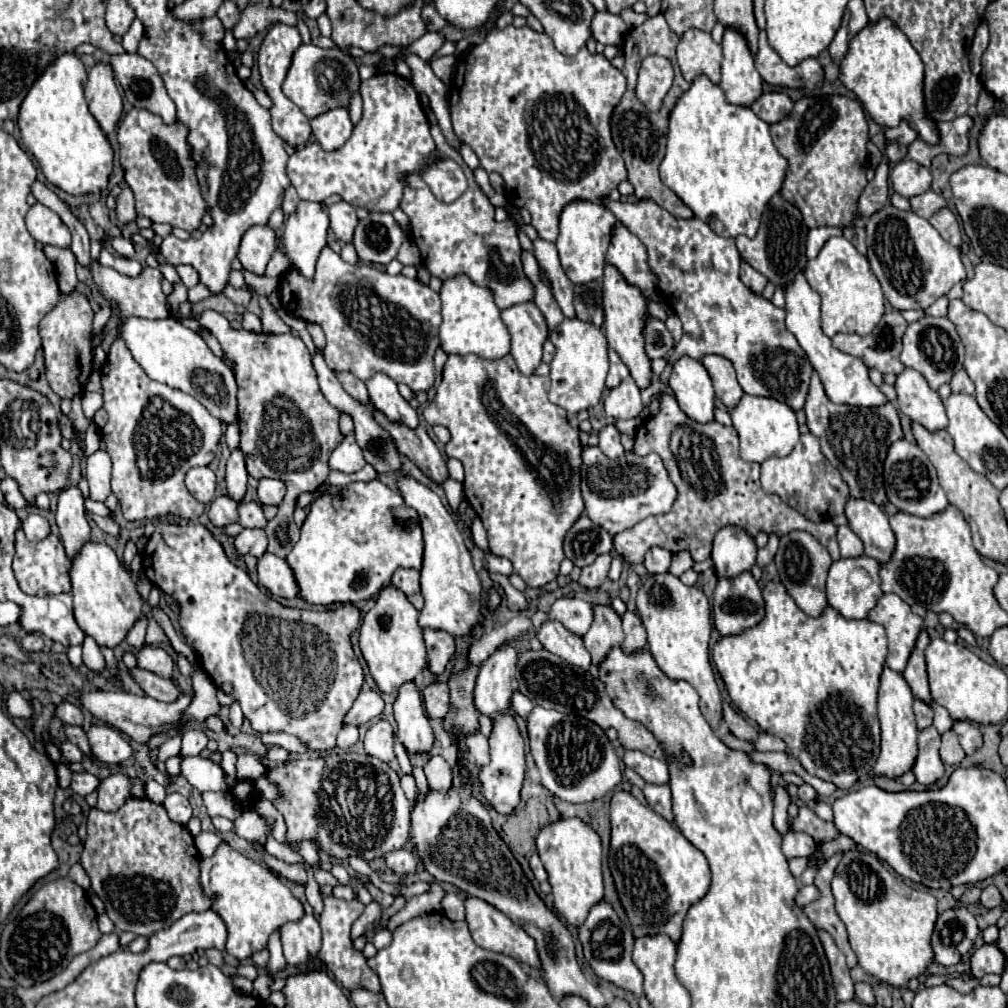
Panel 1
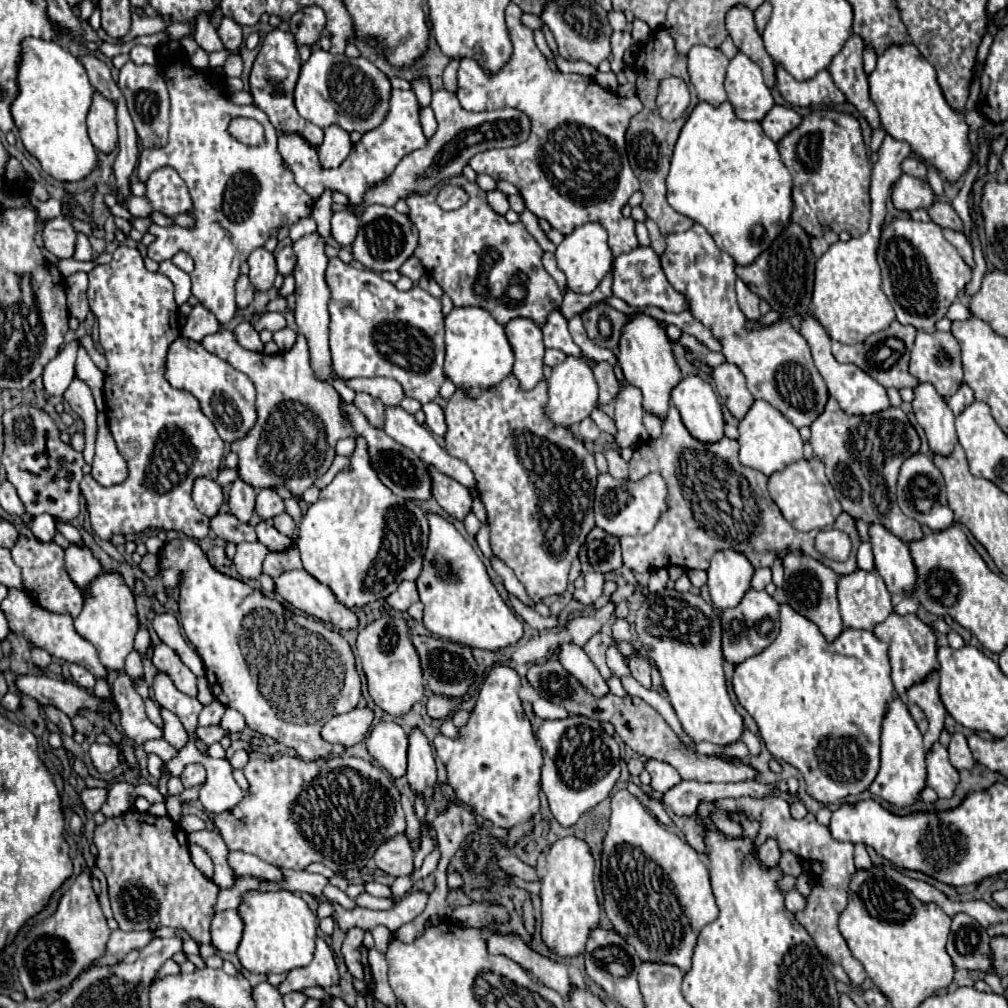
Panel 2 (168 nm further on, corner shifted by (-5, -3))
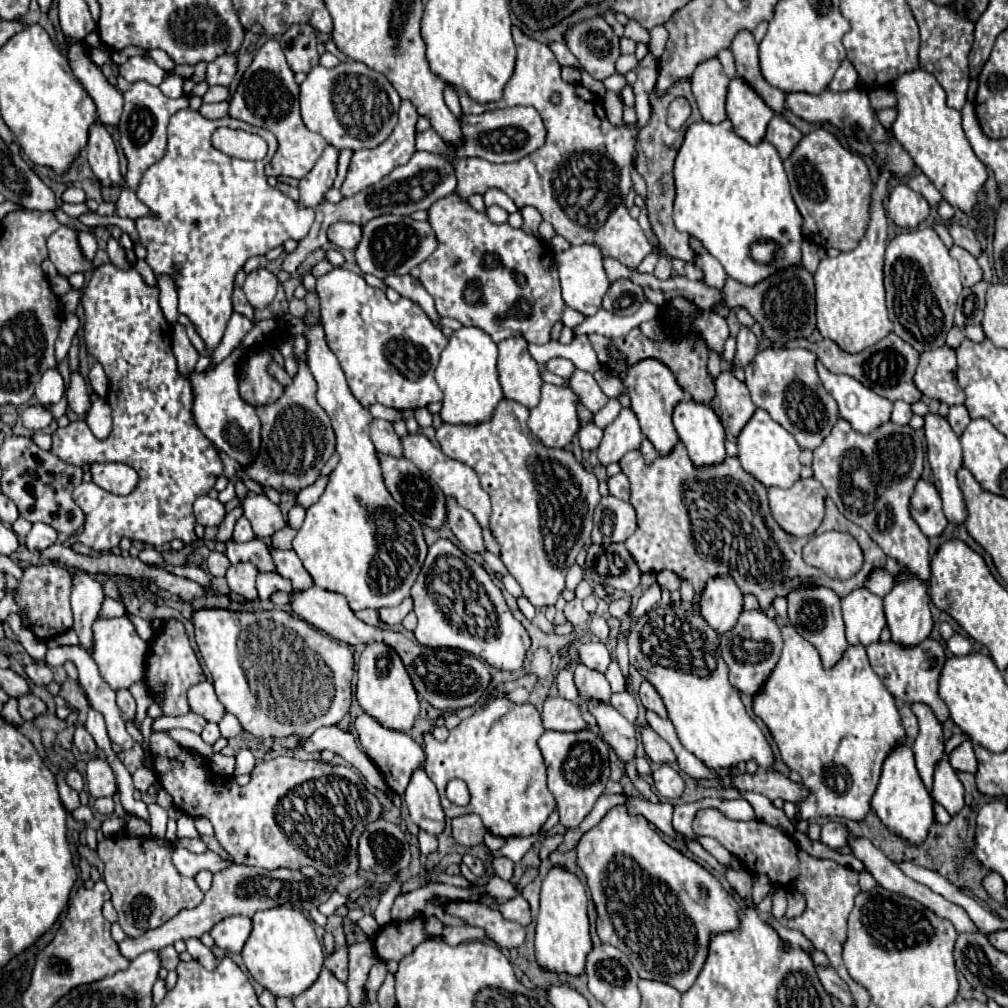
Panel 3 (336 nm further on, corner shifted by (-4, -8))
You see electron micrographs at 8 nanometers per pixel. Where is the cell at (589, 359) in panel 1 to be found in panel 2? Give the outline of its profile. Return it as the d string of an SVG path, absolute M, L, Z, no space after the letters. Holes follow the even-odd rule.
M567 356L567 360L559 366L553 366L553 374L547 380L547 406L545 406L545 416L557 424L557 426L565 426L571 428L573 424L581 422L583 418L587 418L591 414L593 408L597 408L597 382L591 374L591 366L587 366L587 362L579 360L579 358L571 358Z

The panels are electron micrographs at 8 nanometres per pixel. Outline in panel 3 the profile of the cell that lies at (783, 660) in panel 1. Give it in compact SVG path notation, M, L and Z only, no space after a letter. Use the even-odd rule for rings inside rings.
M792 625L782 627L782 637L784 649L780 661L762 685L762 691L754 695L752 711L770 729L770 735L780 749L782 761L790 767L790 771L800 773L802 783L810 791L800 805L800 817L846 817L860 821L870 809L870 799L880 779L882 761L890 749L906 737L896 701L872 671L864 645L850 645L834 667L824 669L818 649L812 643L806 643L806 639L802 639Z

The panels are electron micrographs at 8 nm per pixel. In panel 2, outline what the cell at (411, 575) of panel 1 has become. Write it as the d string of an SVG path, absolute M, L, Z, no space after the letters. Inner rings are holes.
M403 582L403 584L399 586L399 590L387 598L387 604L389 604L393 610L407 612L407 608L409 608L411 604L415 604L417 600L419 600L419 596L417 596L417 590L415 590L415 582Z

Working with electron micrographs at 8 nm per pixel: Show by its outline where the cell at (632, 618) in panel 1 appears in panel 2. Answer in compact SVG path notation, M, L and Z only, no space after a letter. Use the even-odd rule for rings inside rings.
M631 656L629 670L631 670L631 676L641 686L645 686L647 690L651 690L651 666L649 666L647 660L643 660L643 656Z

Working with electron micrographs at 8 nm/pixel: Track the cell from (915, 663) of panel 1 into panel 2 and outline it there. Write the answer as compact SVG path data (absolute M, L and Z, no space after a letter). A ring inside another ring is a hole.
M931 672L923 682L915 684L907 692L909 702L915 702L927 716L929 720L929 730L925 732L925 750L929 752L931 746L939 740L939 734L943 730L943 720L945 720L945 706L939 698L939 672Z

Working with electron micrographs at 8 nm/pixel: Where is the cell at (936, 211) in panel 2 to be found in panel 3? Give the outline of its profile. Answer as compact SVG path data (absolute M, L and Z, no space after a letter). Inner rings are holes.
M950 223L950 225L948 225L948 231L950 231L952 239L954 239L954 245L964 247L968 253L972 253L974 257L978 257L978 253L980 253L982 249L980 249L980 243L978 243L978 239L974 237L974 231L972 231L970 227L962 227L962 225L958 225L958 223Z

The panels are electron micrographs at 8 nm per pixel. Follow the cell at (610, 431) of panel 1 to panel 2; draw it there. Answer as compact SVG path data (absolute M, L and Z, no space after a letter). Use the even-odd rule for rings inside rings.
M613 448L605 450L605 458L607 458L607 464L609 464L609 474L617 480L627 480L629 468L627 468L627 462L619 456L619 452L613 450Z

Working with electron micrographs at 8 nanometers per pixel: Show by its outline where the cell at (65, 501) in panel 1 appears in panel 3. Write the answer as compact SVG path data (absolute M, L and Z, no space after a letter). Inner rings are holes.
M84 571L72 573L72 611L74 611L74 631L80 637L84 649L92 649L92 623L100 613L104 601L102 585Z

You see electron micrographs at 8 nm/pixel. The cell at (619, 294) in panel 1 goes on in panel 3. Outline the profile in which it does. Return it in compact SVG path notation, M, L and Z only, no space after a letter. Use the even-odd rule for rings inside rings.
M642 359L632 367L628 367L622 383L628 389L628 395L632 399L632 411L638 417L642 433L654 443L658 455L670 453L678 441L678 433L674 431L674 425L672 425L672 411L678 401L686 399L686 391L678 387L678 381L674 379L674 373L670 371L670 367L666 367L658 359Z

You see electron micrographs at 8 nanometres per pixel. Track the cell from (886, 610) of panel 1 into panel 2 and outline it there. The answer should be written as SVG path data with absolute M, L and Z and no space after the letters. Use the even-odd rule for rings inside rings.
M891 614L891 616L887 616L887 620L883 620L881 624L877 624L873 628L873 634L889 646L887 654L889 654L889 662L891 662L891 678L893 678L893 684L895 684L895 692L901 698L907 694L907 690L913 684L923 682L929 672L939 668L939 662L937 662L937 636L915 614L907 614L907 616Z

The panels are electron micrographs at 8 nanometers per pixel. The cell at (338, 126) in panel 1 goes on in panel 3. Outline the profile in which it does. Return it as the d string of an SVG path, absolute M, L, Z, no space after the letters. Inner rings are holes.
M326 147L312 171L300 179L300 205L304 207L316 207L324 201L324 193L332 187L336 179L336 167L338 167L338 155L340 151L336 147Z

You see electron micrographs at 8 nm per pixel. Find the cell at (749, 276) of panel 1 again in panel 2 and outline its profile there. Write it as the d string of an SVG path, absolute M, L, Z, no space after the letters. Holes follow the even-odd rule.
M737 280L737 302L739 302L741 312L745 314L745 318L749 322L757 322L761 318L761 314L759 314L759 296L753 294L743 280Z

